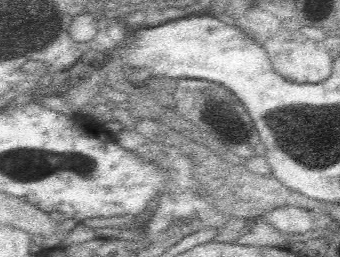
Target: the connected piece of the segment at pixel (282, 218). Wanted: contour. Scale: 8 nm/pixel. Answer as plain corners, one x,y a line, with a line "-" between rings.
278,206
278,208
262,211
256,217
263,218
285,235
304,234
313,228
310,207

